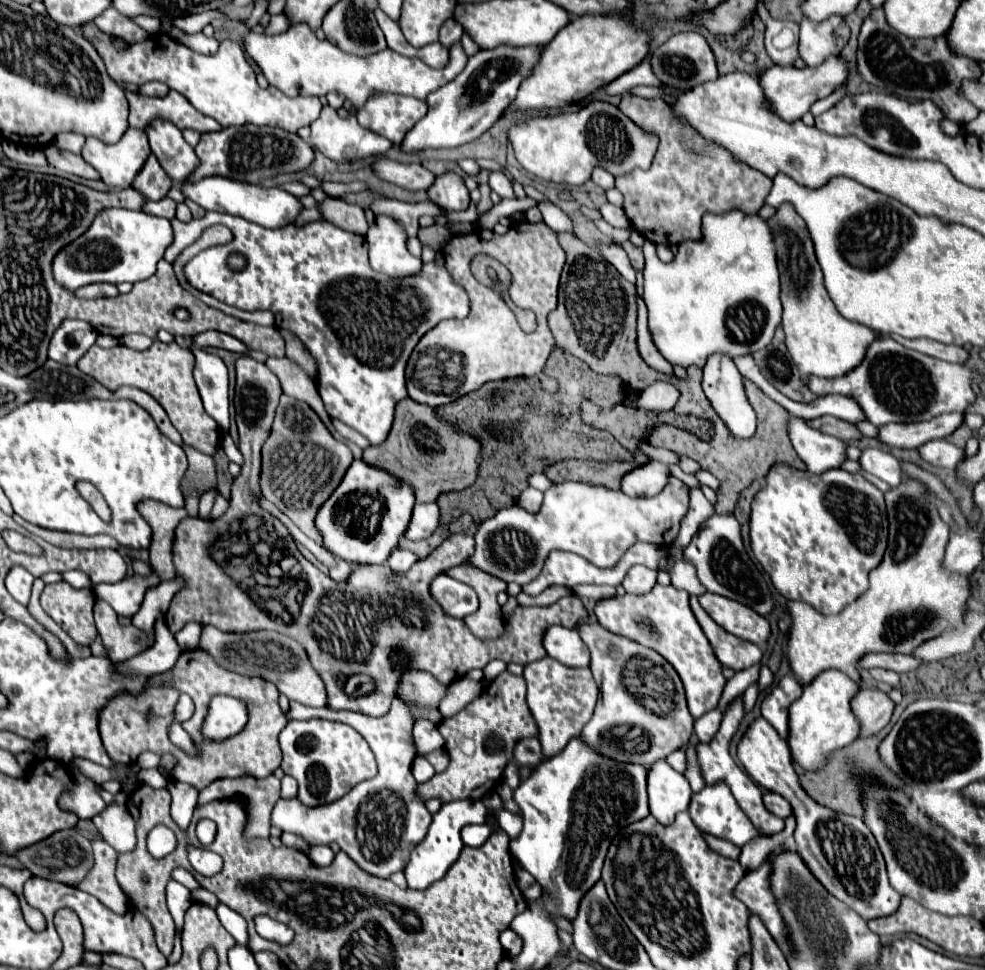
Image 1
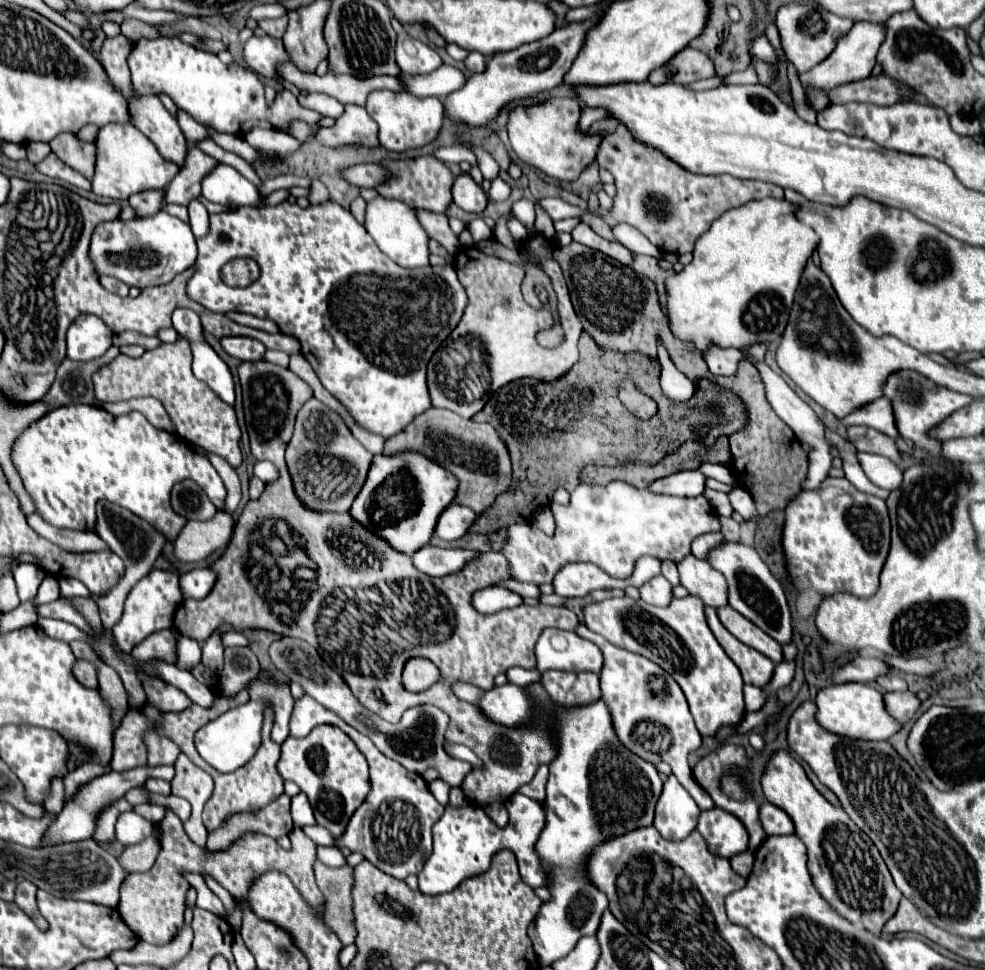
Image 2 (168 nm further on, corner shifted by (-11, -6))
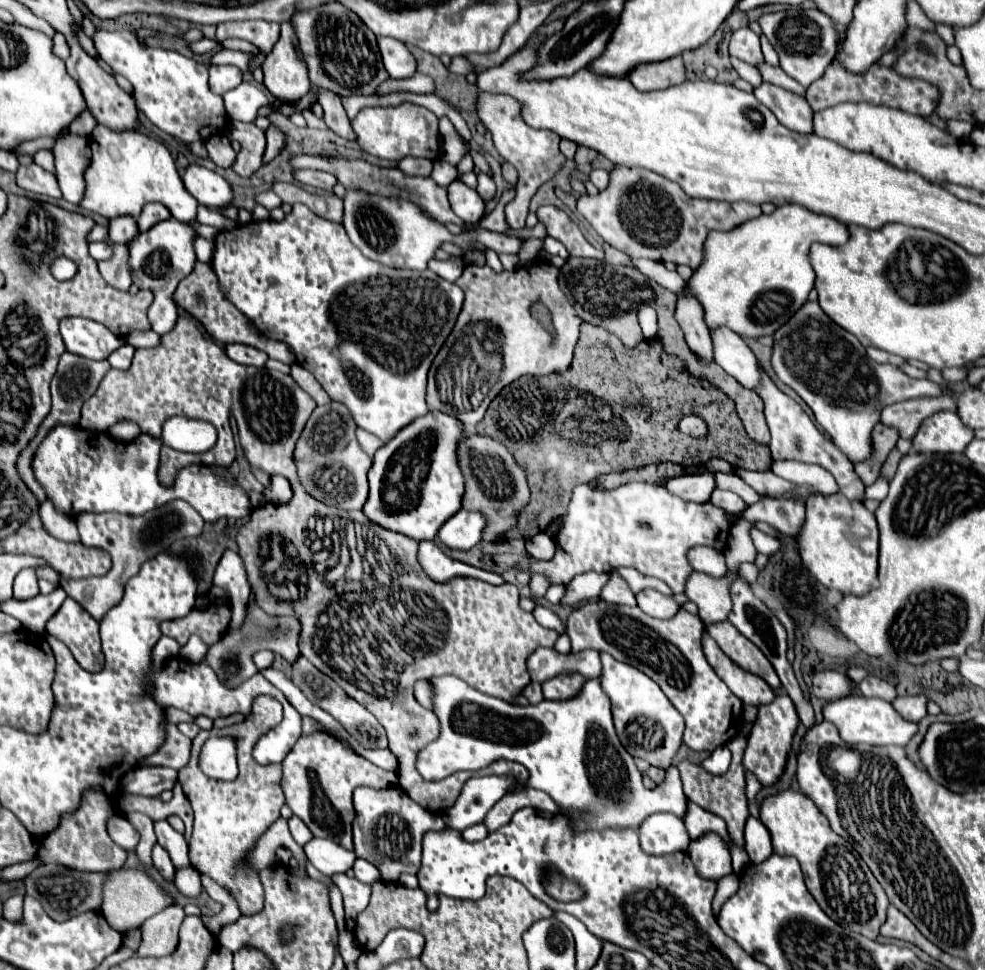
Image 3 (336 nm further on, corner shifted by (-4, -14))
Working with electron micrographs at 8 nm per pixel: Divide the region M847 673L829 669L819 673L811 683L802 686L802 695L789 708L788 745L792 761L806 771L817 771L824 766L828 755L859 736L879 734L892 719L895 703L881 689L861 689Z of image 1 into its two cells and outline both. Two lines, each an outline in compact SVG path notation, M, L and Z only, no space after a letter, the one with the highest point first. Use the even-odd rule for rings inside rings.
M829 669L802 686L801 697L789 708L788 745L796 766L817 771L824 766L828 755L859 738L861 724L852 711L852 699L860 688L858 684L847 673Z
M861 689L852 699L852 711L861 724L860 736L879 734L892 719L895 703L881 689Z

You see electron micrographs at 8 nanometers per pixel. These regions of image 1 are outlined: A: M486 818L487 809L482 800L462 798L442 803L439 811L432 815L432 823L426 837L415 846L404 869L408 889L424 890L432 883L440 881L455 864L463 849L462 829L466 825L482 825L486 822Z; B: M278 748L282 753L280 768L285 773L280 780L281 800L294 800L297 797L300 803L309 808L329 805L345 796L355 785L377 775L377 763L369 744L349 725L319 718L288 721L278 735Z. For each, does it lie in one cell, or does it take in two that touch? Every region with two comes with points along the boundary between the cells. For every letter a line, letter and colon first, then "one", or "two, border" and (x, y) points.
A: one
B: two, border (285, 775), (290, 775), (296, 781), (297, 796)

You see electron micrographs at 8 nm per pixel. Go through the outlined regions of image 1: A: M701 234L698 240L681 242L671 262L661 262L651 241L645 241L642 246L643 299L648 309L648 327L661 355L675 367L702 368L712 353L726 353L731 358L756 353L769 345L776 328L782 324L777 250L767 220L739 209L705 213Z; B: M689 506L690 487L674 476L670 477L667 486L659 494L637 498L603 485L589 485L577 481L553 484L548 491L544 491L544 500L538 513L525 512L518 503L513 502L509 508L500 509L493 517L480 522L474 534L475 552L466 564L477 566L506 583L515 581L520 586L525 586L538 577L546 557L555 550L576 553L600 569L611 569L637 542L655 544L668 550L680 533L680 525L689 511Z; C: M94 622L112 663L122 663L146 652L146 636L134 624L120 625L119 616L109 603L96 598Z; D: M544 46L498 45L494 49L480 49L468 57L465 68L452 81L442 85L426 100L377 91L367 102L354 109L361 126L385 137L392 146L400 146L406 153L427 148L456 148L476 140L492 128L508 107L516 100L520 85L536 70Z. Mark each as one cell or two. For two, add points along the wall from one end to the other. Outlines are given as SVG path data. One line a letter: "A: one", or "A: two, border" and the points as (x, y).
A: one
B: one
C: one
D: two, border (426, 100), (426, 112), (405, 134), (400, 146)

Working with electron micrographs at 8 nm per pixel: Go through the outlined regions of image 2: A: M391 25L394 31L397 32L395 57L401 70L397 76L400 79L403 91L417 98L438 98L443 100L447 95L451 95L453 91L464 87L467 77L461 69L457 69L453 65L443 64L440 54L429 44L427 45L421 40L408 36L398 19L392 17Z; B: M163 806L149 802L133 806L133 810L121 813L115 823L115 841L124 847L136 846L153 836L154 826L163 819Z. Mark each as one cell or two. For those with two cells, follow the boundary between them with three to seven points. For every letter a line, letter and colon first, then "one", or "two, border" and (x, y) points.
A: two, border (443, 64), (435, 70), (424, 74), (401, 72)
B: two, border (133, 811), (144, 816), (154, 824)

